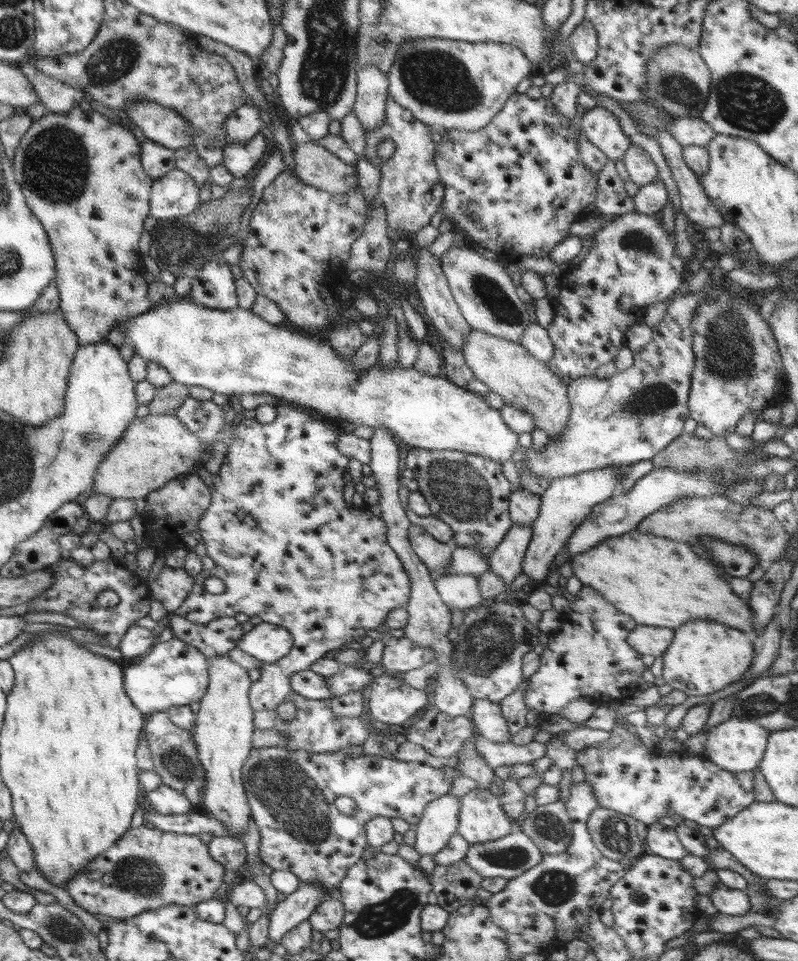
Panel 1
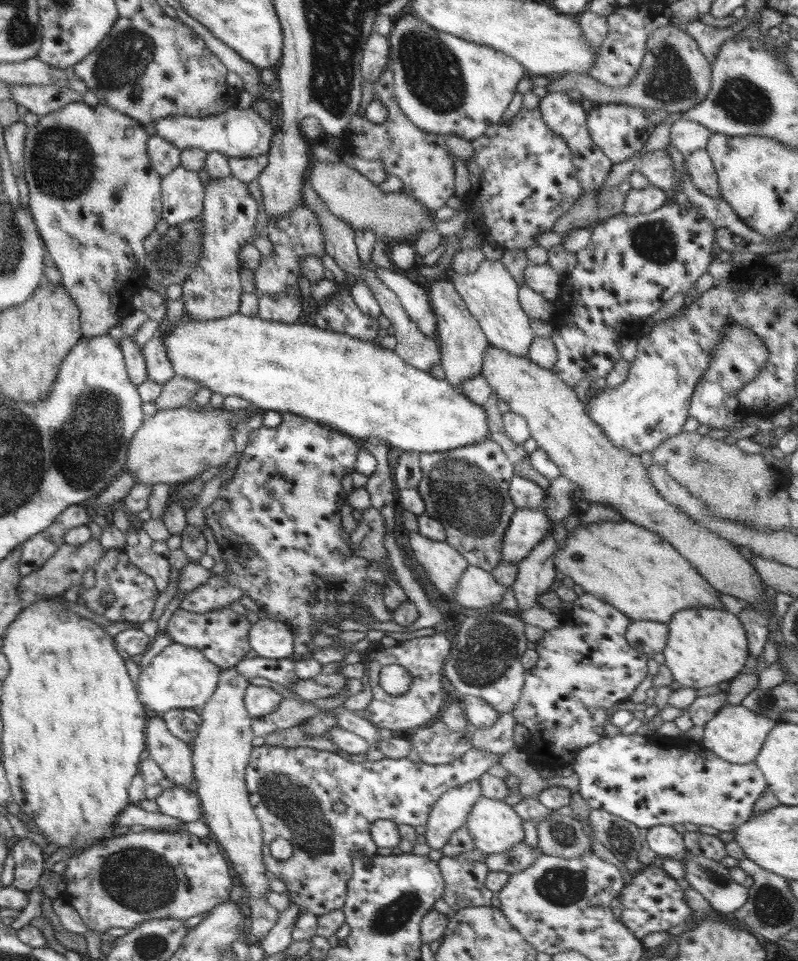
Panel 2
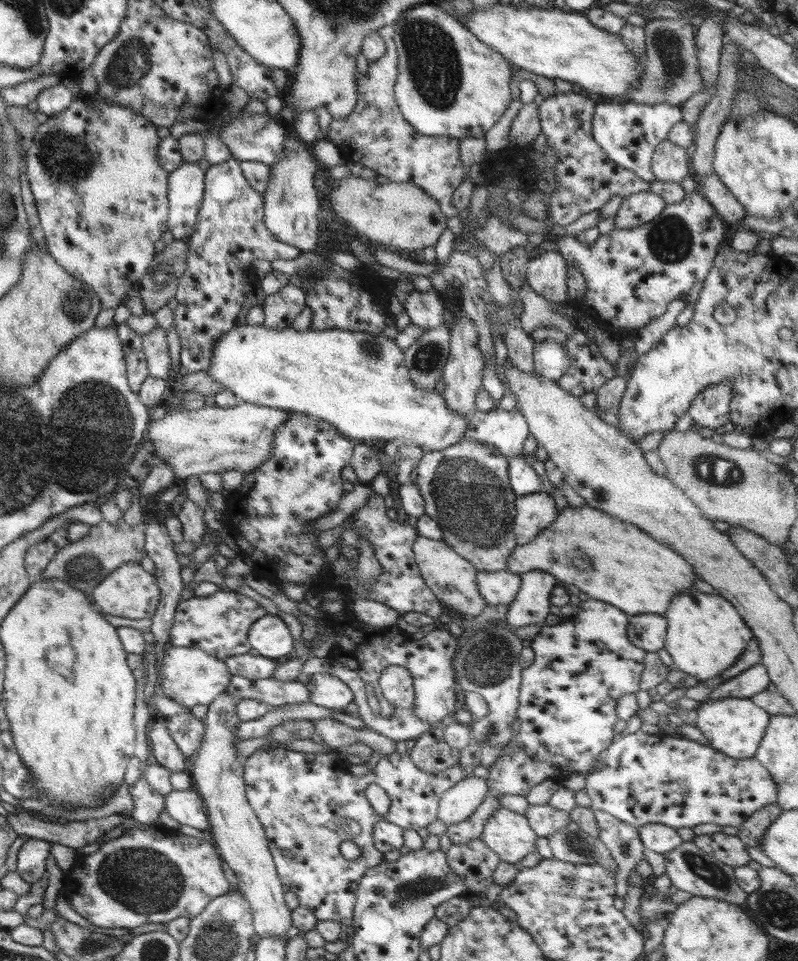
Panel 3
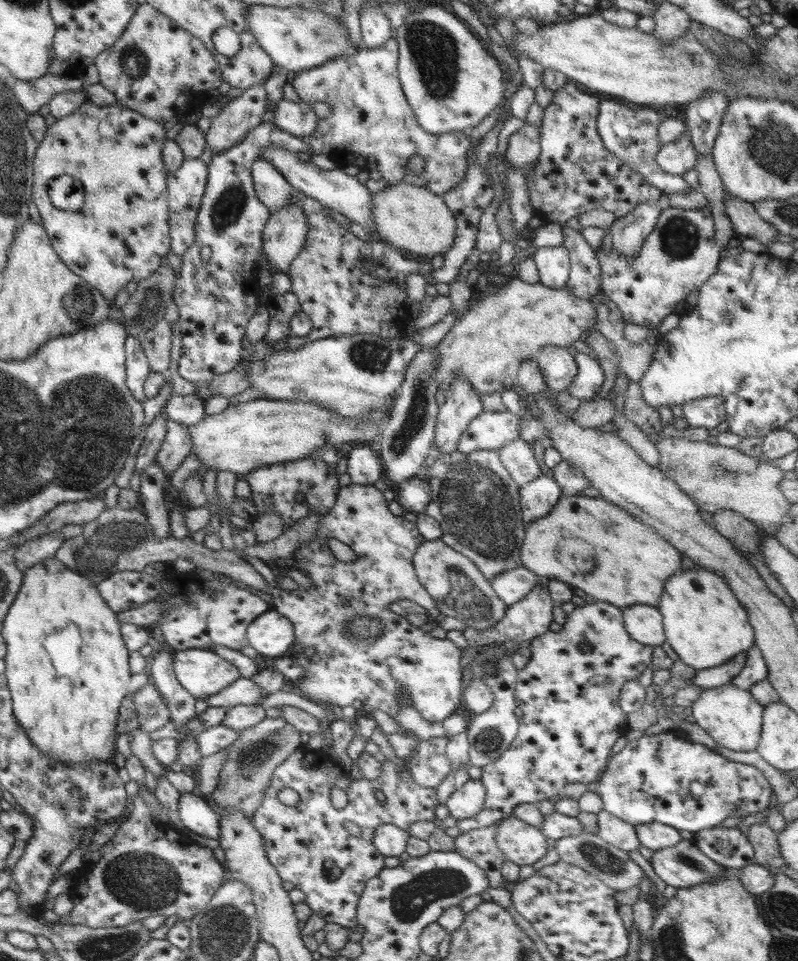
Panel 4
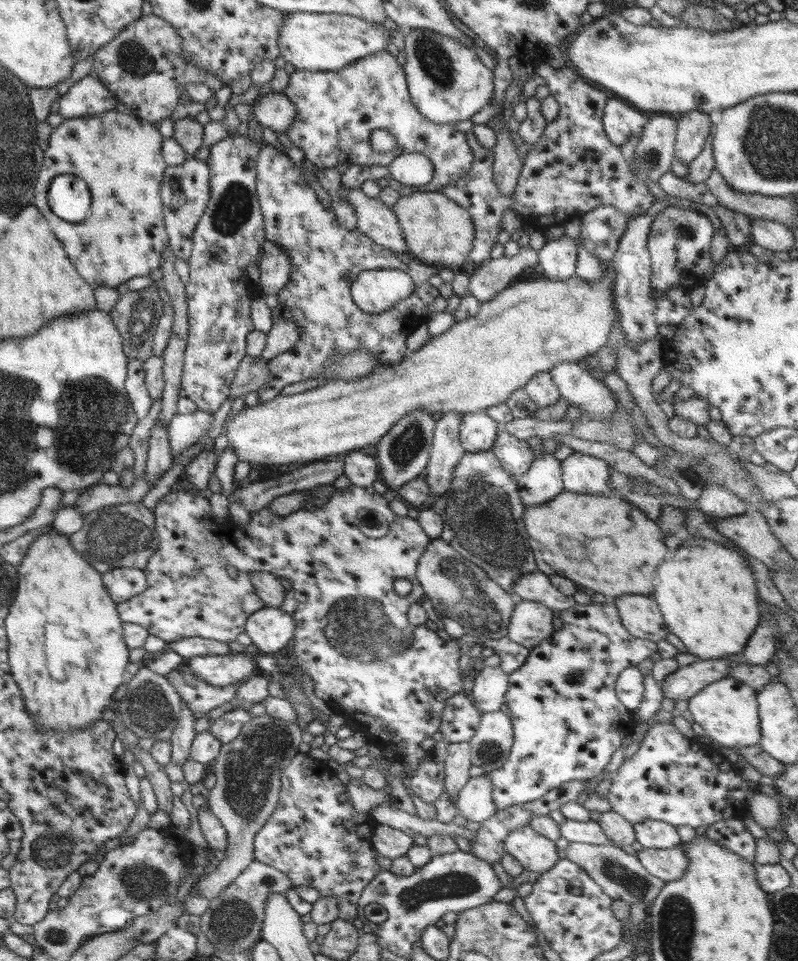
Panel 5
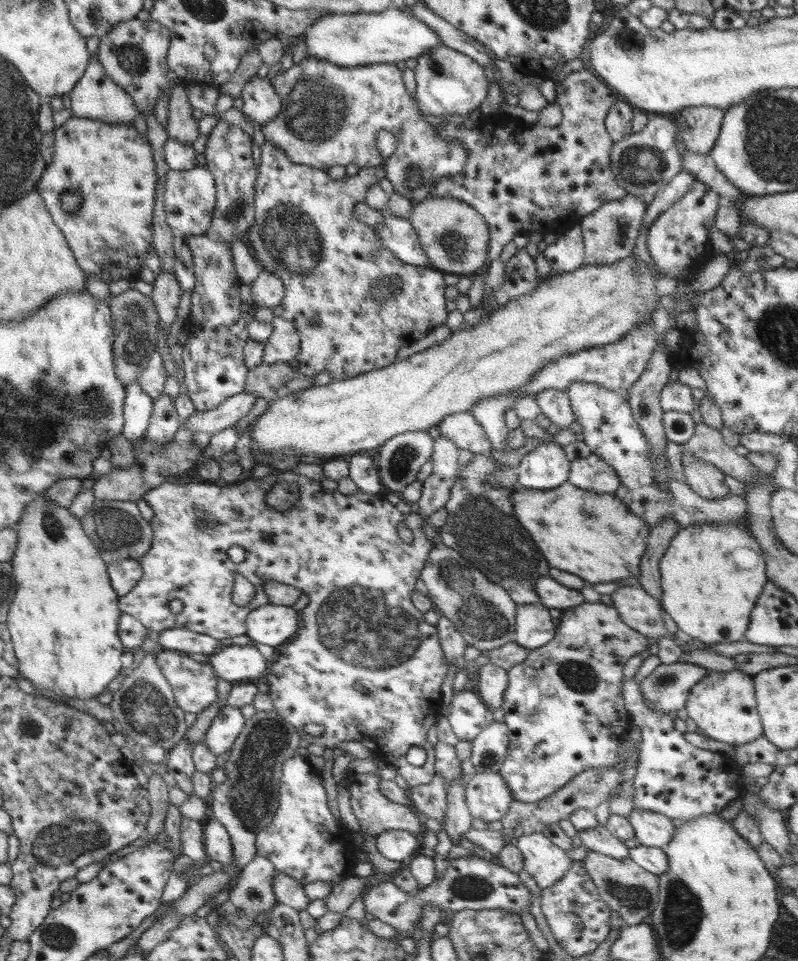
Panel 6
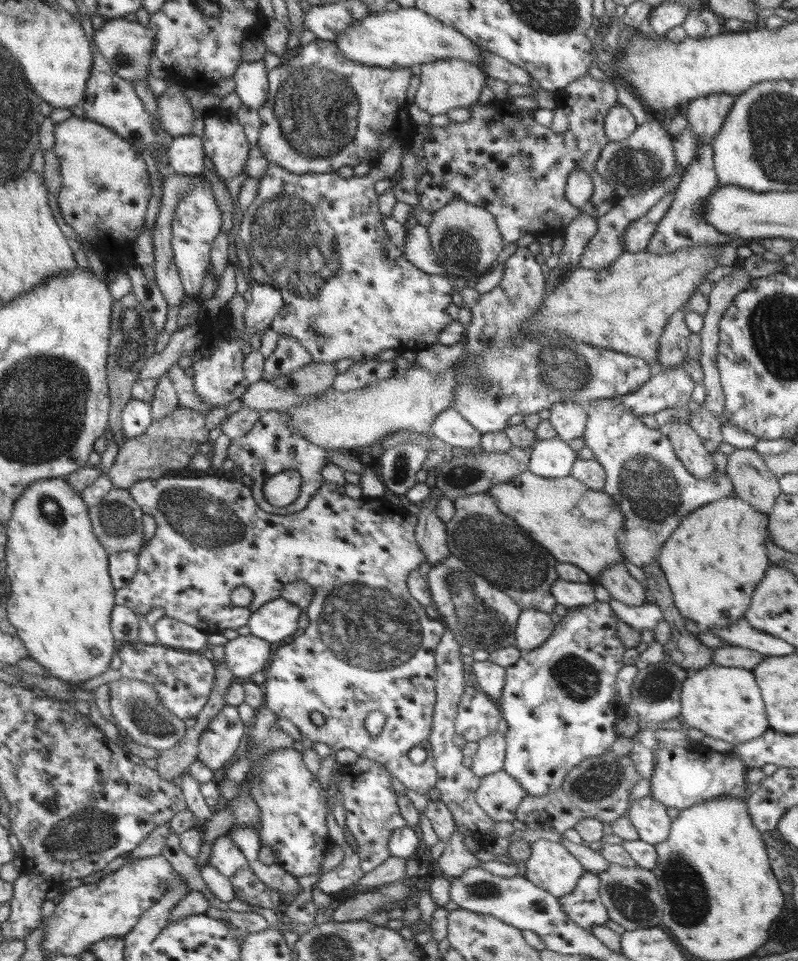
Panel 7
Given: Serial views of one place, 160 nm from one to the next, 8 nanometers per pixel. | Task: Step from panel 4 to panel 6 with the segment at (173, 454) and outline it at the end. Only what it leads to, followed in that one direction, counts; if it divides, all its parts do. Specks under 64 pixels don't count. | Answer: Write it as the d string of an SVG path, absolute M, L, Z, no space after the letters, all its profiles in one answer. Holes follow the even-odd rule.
M247 393L227 398L222 404L208 411L195 410L192 416L182 419L182 427L190 432L214 435L225 428L234 427L240 418L244 418L254 408L257 396Z

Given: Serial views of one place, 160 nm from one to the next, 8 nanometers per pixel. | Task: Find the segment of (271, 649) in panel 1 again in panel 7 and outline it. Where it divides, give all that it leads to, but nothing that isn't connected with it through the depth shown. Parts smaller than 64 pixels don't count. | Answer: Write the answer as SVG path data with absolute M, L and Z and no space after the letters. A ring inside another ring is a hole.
M278 597L265 602L255 610L247 622L250 633L264 639L275 647L284 640L293 637L298 630L298 617L301 608L293 602Z

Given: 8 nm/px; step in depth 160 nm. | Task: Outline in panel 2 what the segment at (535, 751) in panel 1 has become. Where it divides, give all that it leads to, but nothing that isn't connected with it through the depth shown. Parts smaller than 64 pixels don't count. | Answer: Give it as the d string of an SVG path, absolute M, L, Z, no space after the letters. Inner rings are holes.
M262 745L252 747L252 752L250 753L249 763L245 770L245 784L249 796L250 804L253 806L254 812L256 813L257 819L260 821L263 830L263 861L265 862L266 870L269 876L278 878L282 880L287 886L287 897L291 902L295 902L304 913L312 914L314 917L318 918L326 912L331 910L343 910L344 903L346 900L347 882L353 873L353 860L351 854L354 852L359 852L363 857L372 857L374 854L368 854L368 828L373 824L374 821L380 820L391 820L398 824L407 824L408 826L425 826L427 823L429 812L431 811L432 805L442 796L442 794L452 790L452 788L458 788L472 782L474 780L480 779L484 773L486 773L491 766L500 764L500 759L502 754L494 754L493 752L488 752L487 750L480 750L479 748L472 748L465 752L460 758L453 760L450 764L426 764L425 762L410 761L408 757L402 758L390 758L384 757L378 761L366 760L360 763L354 763L346 758L338 755L338 752L330 752L327 750L316 750L315 748L308 748L305 746L297 746L296 748L284 748L281 746L270 746ZM334 802L344 802L346 804L346 811L344 813L338 813L332 809L332 804ZM275 838L285 838L290 841L293 846L293 853L287 860L278 860L270 854L269 845Z

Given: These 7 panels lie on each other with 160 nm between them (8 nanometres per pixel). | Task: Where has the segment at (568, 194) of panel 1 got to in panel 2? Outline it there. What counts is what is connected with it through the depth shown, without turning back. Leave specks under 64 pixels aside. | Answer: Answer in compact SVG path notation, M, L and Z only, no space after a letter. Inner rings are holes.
M521 108L514 119L490 125L480 138L471 141L471 145L474 155L464 160L470 183L470 190L463 200L464 209L478 208L485 234L493 236L504 250L517 251L536 245L536 236L552 231L556 220L568 212L583 194L570 147L546 126L538 108Z

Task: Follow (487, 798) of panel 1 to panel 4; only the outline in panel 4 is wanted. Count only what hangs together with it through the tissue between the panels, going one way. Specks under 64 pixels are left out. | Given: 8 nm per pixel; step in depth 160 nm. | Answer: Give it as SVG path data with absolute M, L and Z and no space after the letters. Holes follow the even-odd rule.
M513 814L496 823L499 824L496 833L499 850L514 864L532 865L546 856L547 838L540 829L526 824Z

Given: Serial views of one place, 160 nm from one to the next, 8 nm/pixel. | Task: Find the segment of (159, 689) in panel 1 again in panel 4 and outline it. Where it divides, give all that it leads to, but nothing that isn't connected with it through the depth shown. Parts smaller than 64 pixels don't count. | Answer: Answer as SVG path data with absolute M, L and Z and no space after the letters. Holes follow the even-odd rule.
M207 650L176 651L172 666L180 686L196 700L214 696L241 678L236 666Z

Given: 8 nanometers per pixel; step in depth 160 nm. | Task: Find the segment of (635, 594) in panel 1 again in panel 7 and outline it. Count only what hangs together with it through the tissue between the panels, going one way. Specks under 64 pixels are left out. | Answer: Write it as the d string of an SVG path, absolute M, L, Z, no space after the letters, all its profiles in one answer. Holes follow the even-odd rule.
M526 469L514 479L495 484L486 493L497 502L498 508L506 516L516 520L526 532L530 532L536 542L550 550L550 554L554 554L558 562L576 564L591 577L598 577L607 566L623 563L625 560L619 551L618 537L618 534L622 534L625 518L618 503L603 490L592 490L571 474L564 478L544 478Z

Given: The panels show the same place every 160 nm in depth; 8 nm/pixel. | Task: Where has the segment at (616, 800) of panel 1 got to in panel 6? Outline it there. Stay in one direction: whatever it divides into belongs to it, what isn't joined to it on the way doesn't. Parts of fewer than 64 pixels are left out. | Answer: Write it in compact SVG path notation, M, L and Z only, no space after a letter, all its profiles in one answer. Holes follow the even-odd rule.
M623 680L622 694L624 705L632 720L632 725L639 728L641 743L633 781L634 798L633 809L649 810L668 818L679 818L687 821L705 814L720 813L731 802L742 797L744 784L742 782L742 767L728 754L698 748L688 742L682 732L674 725L674 720L661 711L651 711L644 706L639 686L632 680Z

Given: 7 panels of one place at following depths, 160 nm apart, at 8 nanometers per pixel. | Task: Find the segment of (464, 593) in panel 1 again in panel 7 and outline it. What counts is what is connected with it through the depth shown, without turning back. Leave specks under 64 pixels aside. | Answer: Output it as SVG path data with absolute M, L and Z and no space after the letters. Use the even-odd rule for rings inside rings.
M559 578L554 581L551 591L556 604L562 604L568 610L597 601L592 583L572 582Z

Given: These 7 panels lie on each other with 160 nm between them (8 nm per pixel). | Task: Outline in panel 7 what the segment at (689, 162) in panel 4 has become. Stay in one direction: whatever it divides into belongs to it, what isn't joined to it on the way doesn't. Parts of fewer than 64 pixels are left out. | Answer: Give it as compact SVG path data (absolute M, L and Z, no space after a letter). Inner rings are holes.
M714 93L688 102L686 120L696 140L713 141L734 101L735 98L730 95Z

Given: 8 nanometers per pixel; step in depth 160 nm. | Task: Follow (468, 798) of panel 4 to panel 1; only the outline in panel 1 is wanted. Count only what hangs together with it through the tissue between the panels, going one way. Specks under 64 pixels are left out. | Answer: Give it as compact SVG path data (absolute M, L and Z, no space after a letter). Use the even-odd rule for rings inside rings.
M450 793L434 798L426 805L422 813L422 818L417 824L416 843L413 846L413 849L420 856L424 856L424 854L430 854L430 856L435 855L448 844L450 837L457 832L459 825L458 815L461 809L460 805L461 800Z

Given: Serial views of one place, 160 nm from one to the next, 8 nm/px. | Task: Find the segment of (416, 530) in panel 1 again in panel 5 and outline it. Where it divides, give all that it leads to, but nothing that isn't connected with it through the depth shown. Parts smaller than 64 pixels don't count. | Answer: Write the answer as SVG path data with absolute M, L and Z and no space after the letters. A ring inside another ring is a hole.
M441 538L431 539L419 558L416 576L425 596L439 617L459 622L466 635L498 640L508 635L508 625L516 599L494 582L485 570L464 558Z

